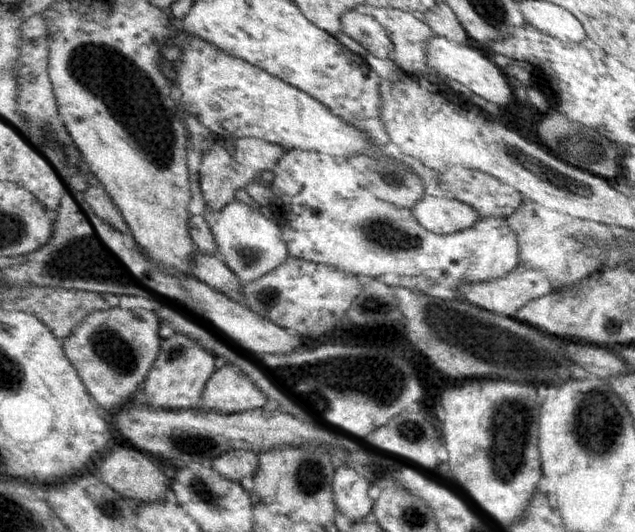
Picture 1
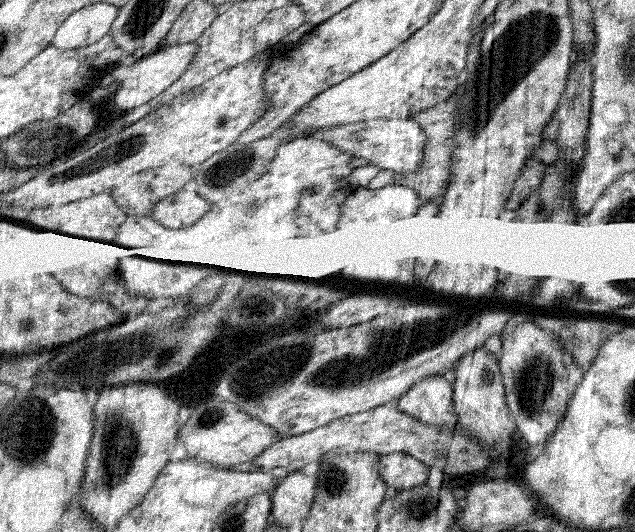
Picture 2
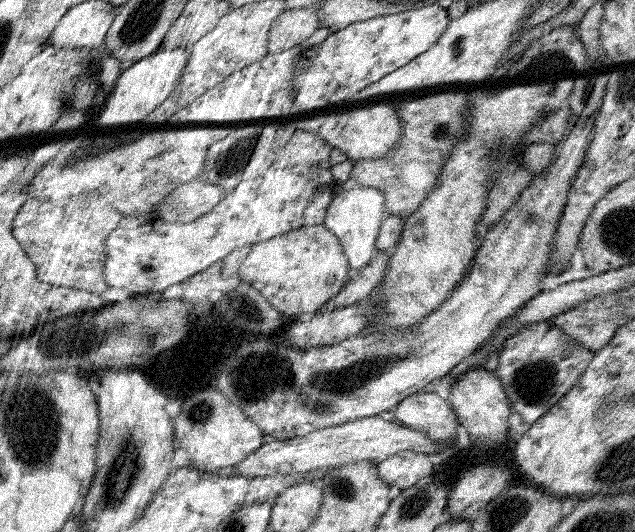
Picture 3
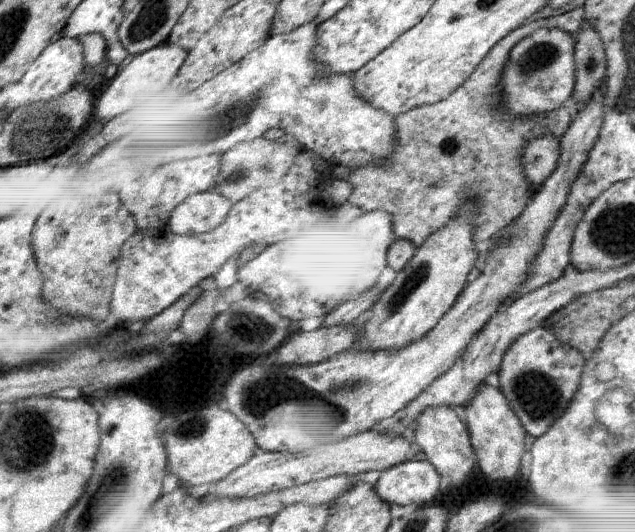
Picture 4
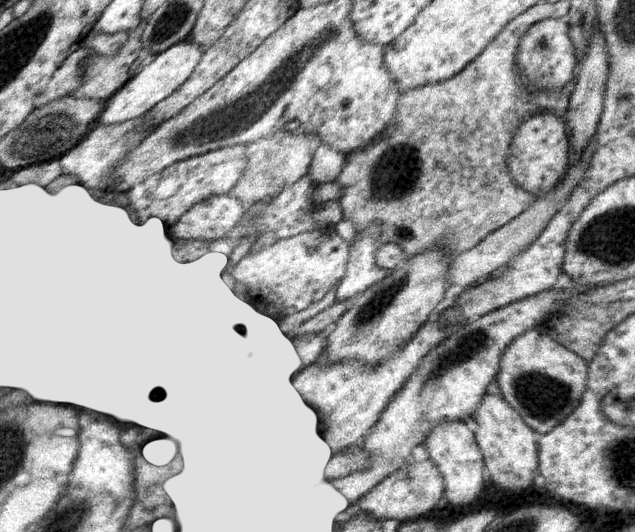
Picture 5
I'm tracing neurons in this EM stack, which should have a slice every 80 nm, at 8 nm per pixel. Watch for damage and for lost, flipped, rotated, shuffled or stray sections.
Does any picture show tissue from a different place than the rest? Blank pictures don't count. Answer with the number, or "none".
none

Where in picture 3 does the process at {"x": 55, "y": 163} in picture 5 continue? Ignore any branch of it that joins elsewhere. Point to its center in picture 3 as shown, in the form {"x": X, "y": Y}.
{"x": 2, "y": 174}

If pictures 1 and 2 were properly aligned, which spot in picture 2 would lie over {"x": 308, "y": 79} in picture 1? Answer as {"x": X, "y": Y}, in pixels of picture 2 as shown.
{"x": 323, "y": 77}

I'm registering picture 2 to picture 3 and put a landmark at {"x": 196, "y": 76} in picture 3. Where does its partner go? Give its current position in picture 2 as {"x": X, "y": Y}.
{"x": 194, "y": 72}

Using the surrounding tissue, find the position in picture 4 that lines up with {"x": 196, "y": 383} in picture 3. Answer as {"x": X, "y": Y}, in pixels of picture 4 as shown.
{"x": 198, "y": 396}

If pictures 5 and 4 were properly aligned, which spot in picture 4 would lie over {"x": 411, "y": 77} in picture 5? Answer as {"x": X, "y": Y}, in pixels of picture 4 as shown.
{"x": 400, "y": 93}

